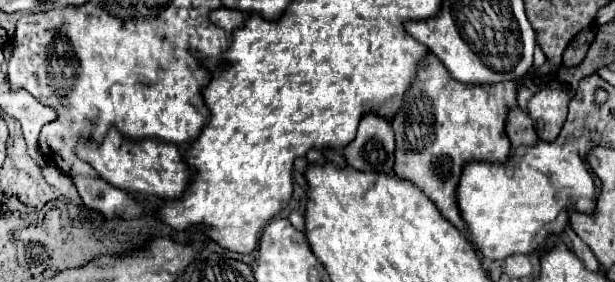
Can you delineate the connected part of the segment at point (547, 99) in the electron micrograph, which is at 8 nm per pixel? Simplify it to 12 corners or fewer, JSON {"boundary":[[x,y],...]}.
{"boundary":[[542,87],[528,102],[540,140],[554,140],[568,114],[566,90]]}

